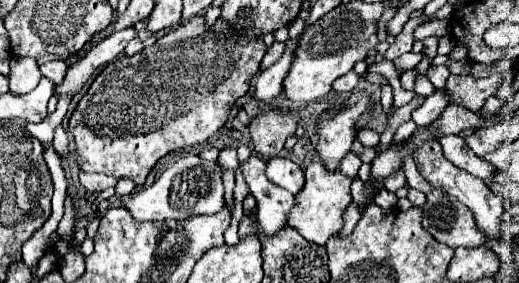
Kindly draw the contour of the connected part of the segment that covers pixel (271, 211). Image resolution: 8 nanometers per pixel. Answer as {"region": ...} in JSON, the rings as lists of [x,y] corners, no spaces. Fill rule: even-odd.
{"region":[[[251,155],[249,161],[243,163],[243,177],[257,201],[259,231],[267,237],[273,237],[287,225],[287,213],[297,205],[295,195],[267,179],[265,161],[261,161],[259,155]]]}

